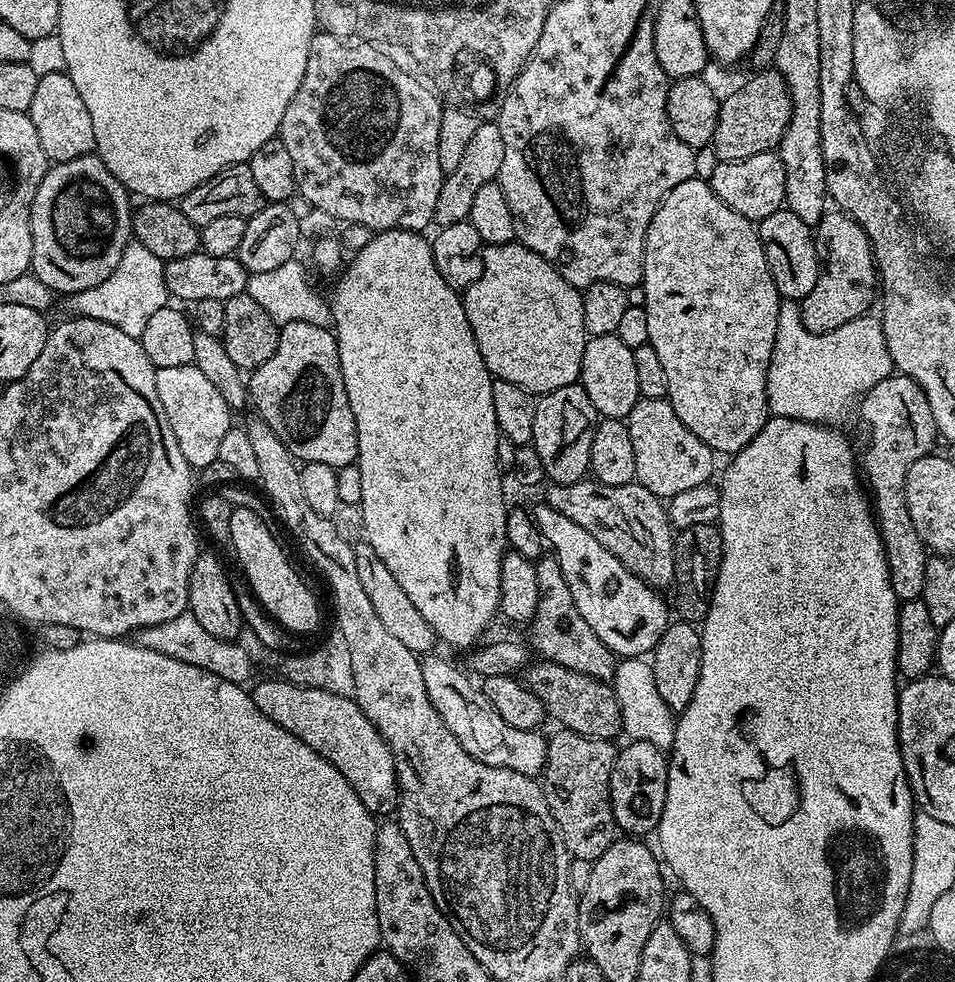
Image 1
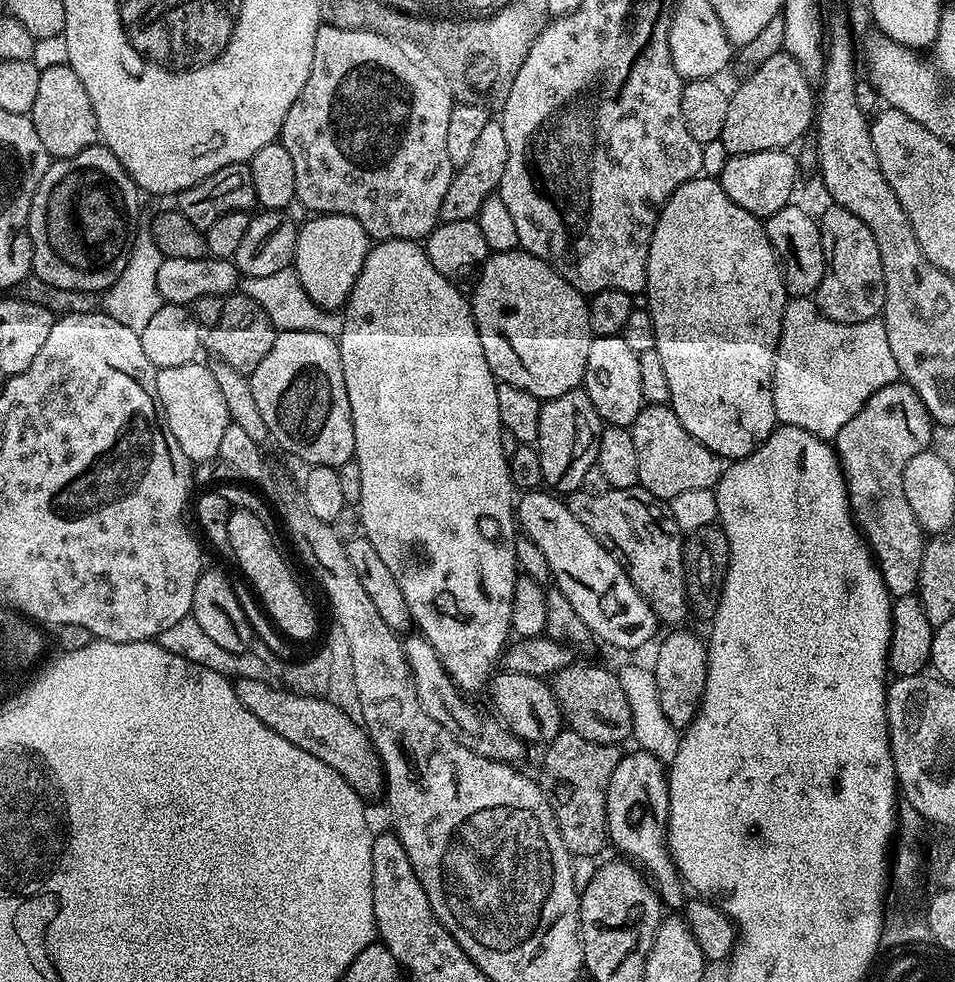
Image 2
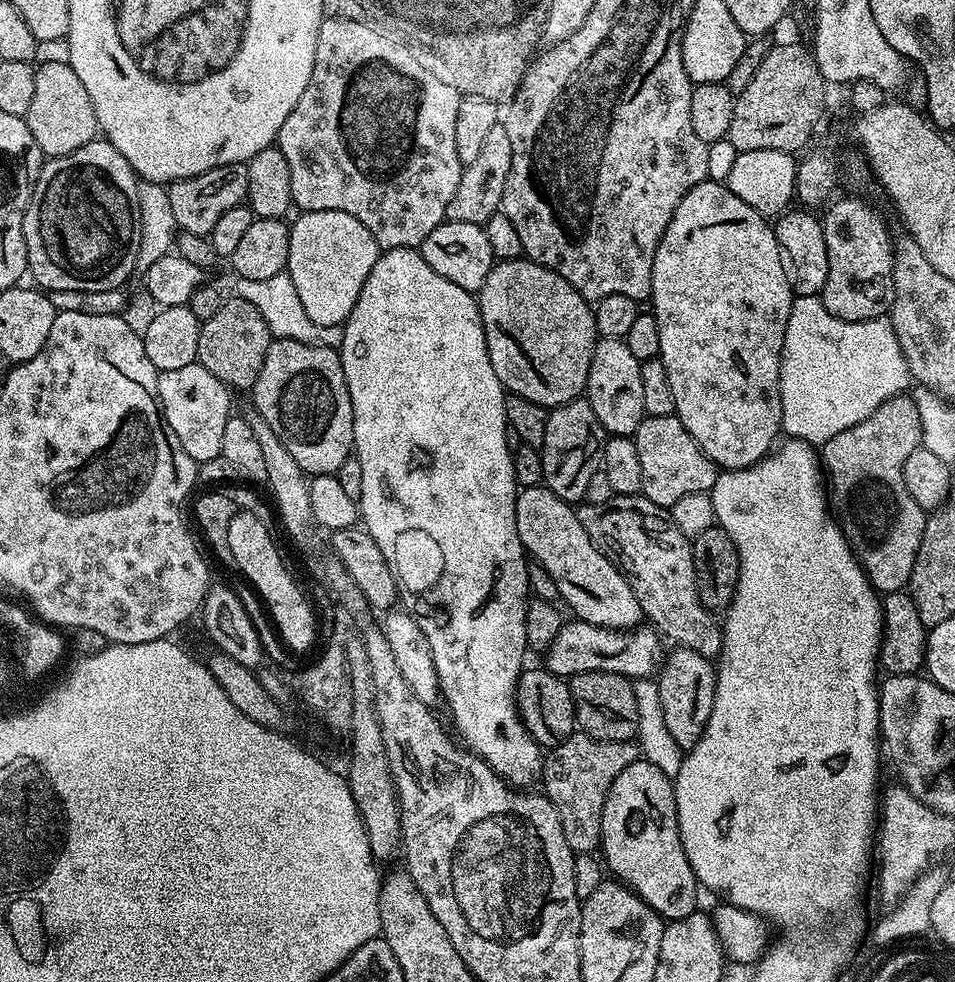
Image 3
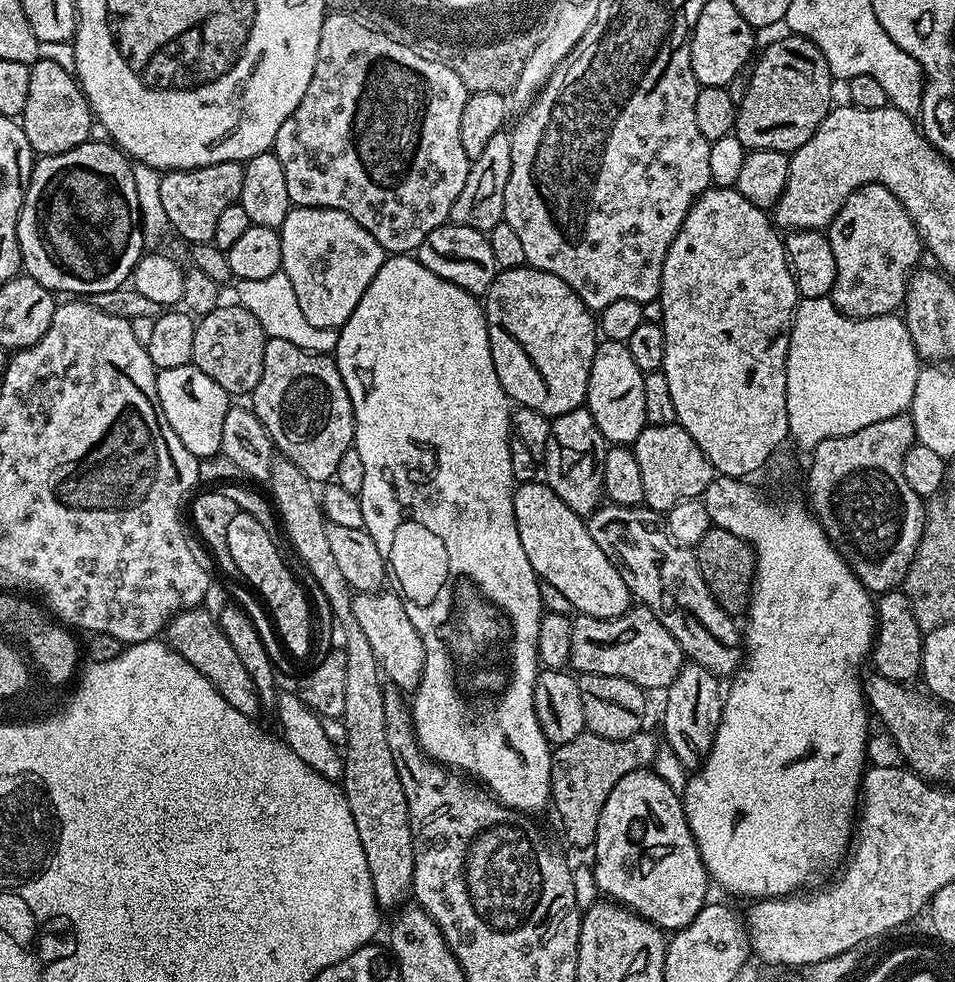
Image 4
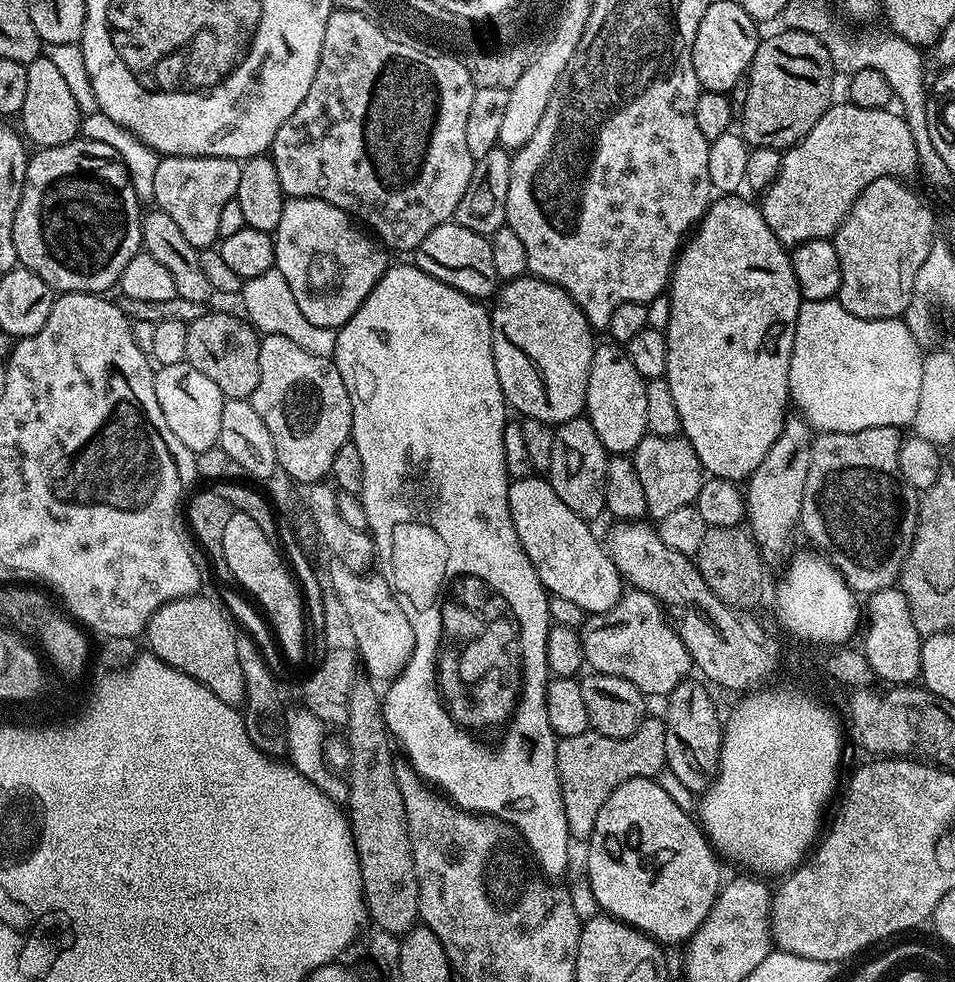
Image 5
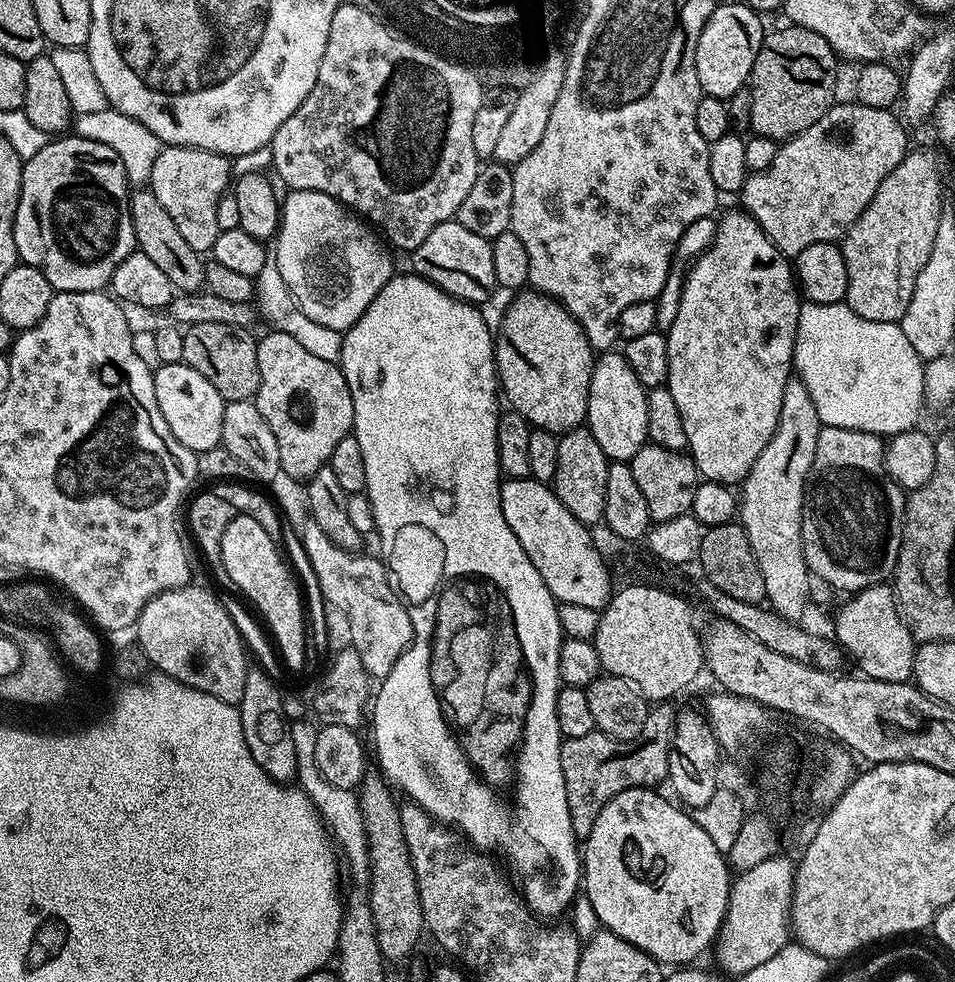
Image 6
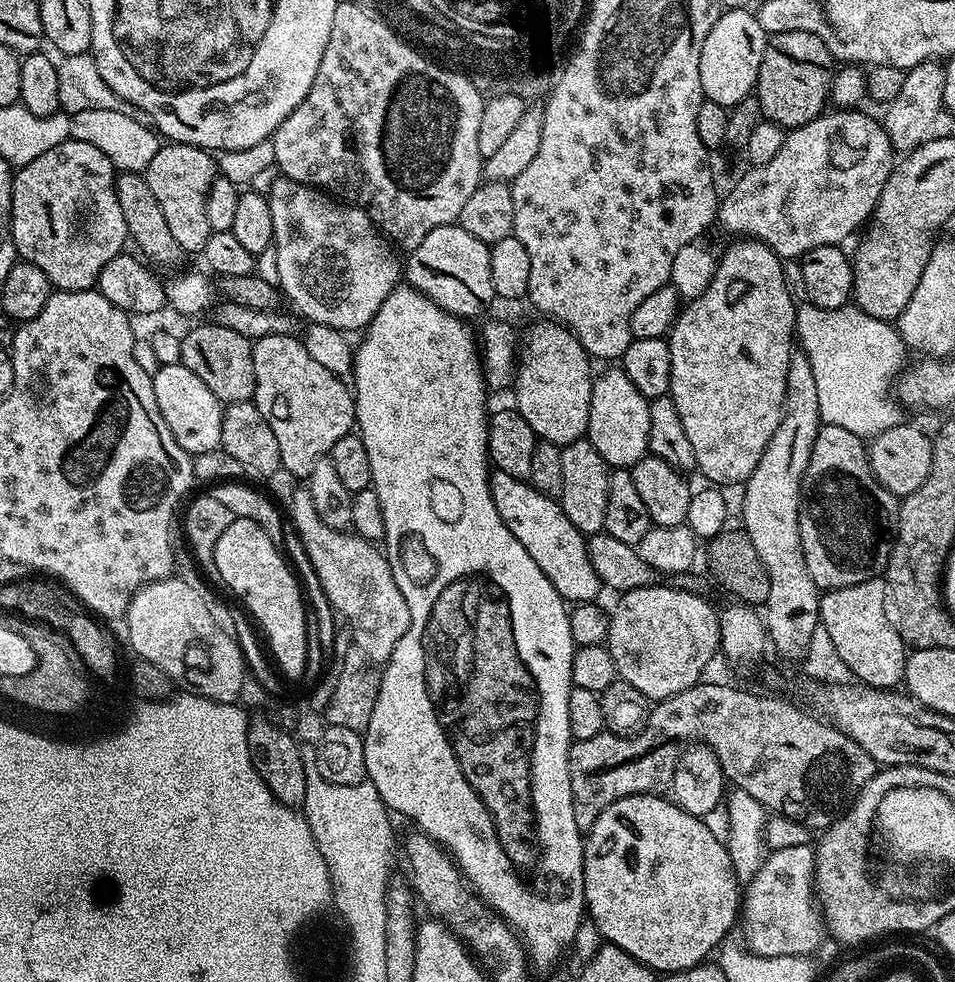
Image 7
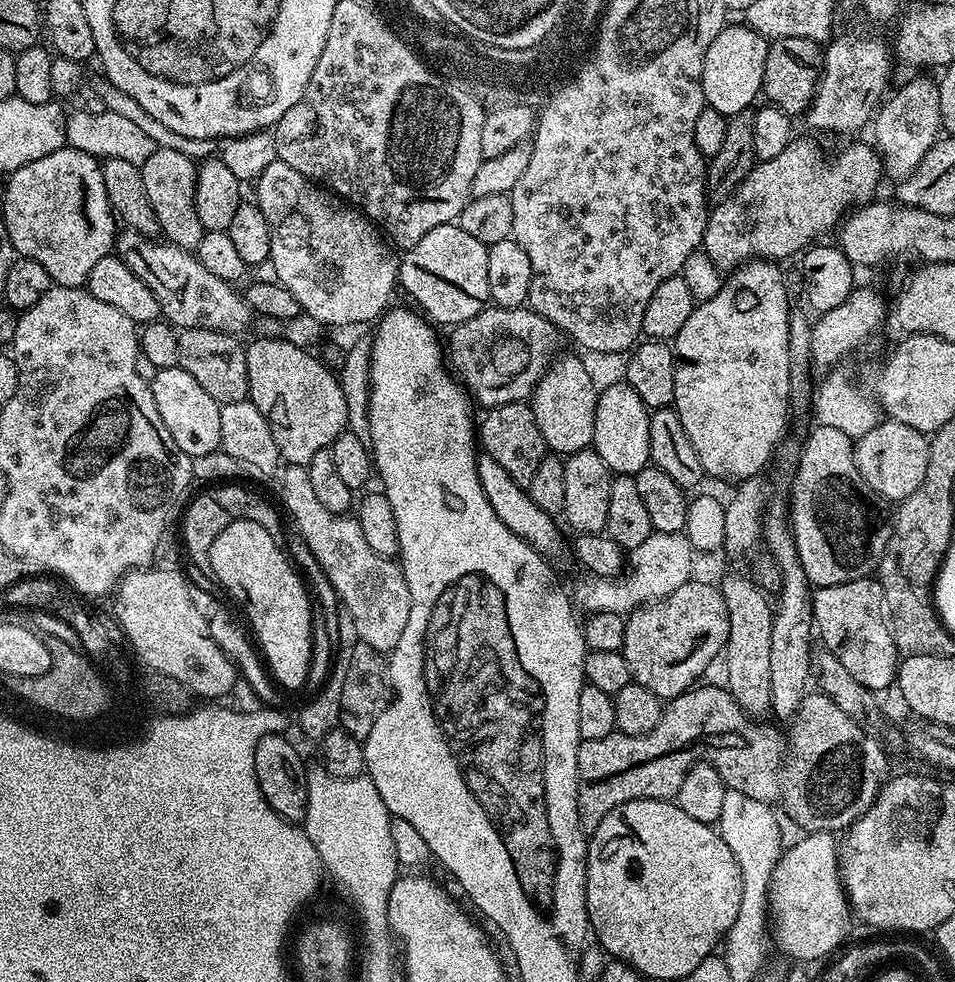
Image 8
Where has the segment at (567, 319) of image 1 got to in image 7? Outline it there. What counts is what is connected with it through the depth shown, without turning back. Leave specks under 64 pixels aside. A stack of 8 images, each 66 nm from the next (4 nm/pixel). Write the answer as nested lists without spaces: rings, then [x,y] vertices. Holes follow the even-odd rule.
[[[547,318],[539,322],[528,332],[528,345],[518,352],[514,407],[530,422],[537,438],[563,446],[588,435],[594,364],[570,329]]]

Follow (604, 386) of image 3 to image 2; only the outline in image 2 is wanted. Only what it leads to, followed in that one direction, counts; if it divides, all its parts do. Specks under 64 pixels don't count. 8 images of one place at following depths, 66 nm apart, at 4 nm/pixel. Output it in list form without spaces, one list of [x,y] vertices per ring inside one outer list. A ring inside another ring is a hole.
[[[623,335],[595,337],[590,346],[590,358],[586,358],[586,374],[582,385],[584,392],[594,402],[601,421],[613,428],[631,429],[634,418],[638,418],[640,409],[644,407],[642,381],[638,378],[638,354],[626,346]]]

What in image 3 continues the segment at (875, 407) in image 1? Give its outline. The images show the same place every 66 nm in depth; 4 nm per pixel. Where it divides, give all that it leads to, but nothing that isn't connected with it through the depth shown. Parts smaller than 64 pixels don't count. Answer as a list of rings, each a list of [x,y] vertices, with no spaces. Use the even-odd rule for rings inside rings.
[[[903,394],[890,398],[864,421],[834,435],[822,446],[822,464],[830,485],[830,504],[834,515],[844,529],[844,536],[859,558],[860,565],[864,567],[868,580],[880,594],[907,589],[914,562],[918,558],[918,546],[922,546],[926,512],[918,506],[918,502],[914,502],[914,498],[910,498],[910,490],[906,490],[904,481],[906,458],[921,447],[922,438],[918,406],[911,395]]]

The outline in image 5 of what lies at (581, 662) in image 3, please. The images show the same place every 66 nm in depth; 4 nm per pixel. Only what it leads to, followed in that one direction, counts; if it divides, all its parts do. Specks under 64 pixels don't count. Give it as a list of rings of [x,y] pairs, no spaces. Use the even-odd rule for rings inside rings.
[[[639,590],[625,591],[614,608],[606,613],[593,615],[585,623],[580,641],[584,647],[584,659],[592,672],[626,678],[626,682],[633,684],[648,698],[652,696],[666,698],[678,685],[689,679],[694,668],[692,655],[684,645],[679,631],[674,627],[669,613],[665,611],[660,601]]]

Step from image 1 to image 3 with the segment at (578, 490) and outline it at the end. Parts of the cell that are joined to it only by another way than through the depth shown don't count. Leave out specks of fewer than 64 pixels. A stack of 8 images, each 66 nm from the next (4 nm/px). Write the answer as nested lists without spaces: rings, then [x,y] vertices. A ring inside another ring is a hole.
[[[643,494],[635,496],[613,495],[612,500],[604,500],[601,504],[584,502],[575,509],[576,516],[582,522],[586,534],[595,542],[601,552],[607,554],[614,561],[617,568],[628,579],[628,585],[640,603],[643,619],[660,633],[661,637],[668,636],[673,645],[698,650],[698,654],[709,658],[719,657],[724,646],[722,624],[707,606],[700,601],[698,582],[694,570],[692,557],[692,540],[674,526],[669,509],[659,508],[650,502]]]

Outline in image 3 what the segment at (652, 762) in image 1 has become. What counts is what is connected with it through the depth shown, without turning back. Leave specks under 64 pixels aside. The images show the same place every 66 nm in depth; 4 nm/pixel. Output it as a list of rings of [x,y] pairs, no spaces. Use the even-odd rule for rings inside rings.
[[[637,758],[630,766],[626,766],[626,770],[622,770],[618,778],[614,778],[614,786],[610,786],[610,794],[606,794],[606,806],[602,810],[600,848],[602,853],[604,852],[602,860],[607,871],[631,892],[638,893],[665,921],[686,918],[697,911],[698,881],[678,830],[673,777],[664,774],[658,766],[652,765],[645,758]]]

